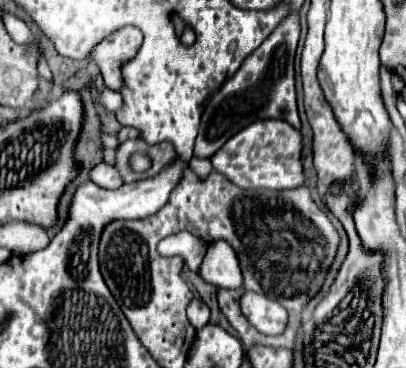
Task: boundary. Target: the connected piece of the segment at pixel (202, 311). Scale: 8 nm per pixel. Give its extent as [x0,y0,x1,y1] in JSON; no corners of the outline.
[188,298,210,328]

